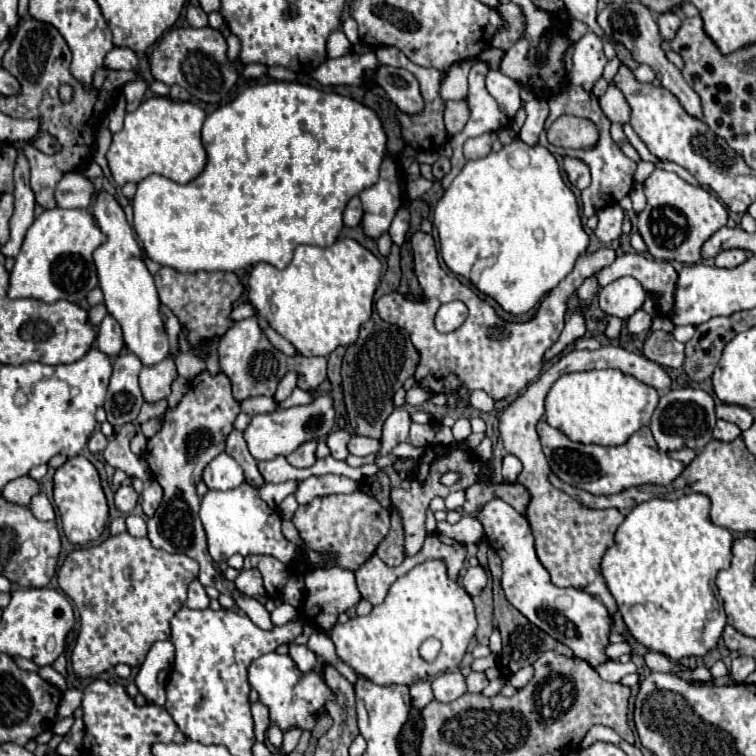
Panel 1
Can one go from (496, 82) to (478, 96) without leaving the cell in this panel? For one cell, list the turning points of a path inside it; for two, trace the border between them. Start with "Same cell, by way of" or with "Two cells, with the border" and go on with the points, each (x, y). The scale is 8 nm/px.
Two cells, with the border (488, 69), (485, 78), (487, 90), (495, 98), (499, 108), (511, 120)

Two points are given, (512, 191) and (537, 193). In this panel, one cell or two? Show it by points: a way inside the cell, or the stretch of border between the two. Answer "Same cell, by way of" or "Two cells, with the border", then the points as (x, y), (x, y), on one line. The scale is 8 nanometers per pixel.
Same cell, by way of (517, 193)

